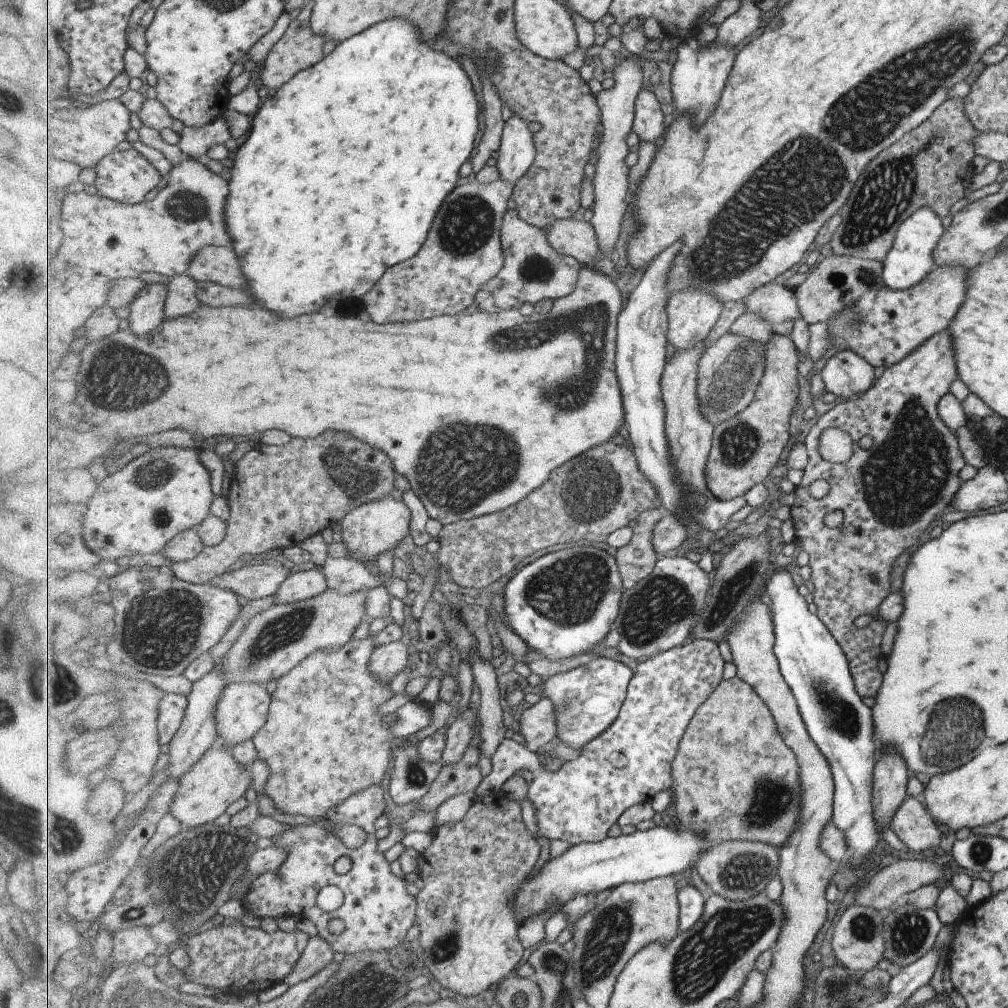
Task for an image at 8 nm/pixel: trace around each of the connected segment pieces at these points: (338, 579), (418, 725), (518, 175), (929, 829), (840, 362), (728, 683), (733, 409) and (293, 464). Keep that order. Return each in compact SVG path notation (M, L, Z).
M328 556L322 573L327 576L329 589L340 591L342 594L372 592L375 588L383 586L380 576L375 575L364 563L350 557Z
M414 700L408 701L395 712L395 719L390 722L393 736L405 738L415 735L432 724L432 710L424 708Z
M514 114L508 121L505 128L505 137L499 150L497 158L498 170L501 172L501 179L512 184L512 188L516 186L534 166L537 159L537 134L530 130L529 121L524 117Z
M907 796L893 816L891 828L910 850L937 851L942 833L923 800Z
M844 350L830 357L820 373L826 392L840 398L864 394L874 383L876 372L861 356Z
M738 676L725 680L710 697L710 700L705 702L704 706L701 706L701 710L693 718L689 730L686 731L685 738L682 739L678 758L674 761L673 775L675 782L673 800L681 826L689 829L693 828L698 832L702 831L703 835L708 835L709 839L712 839L713 842L718 842L718 844L724 842L724 840L752 840L773 844L782 849L793 838L797 828L801 826L802 797L805 795L805 789L802 788L801 784L801 762L797 752L790 748L790 745L782 736L779 724L767 702L751 684L748 684Z
M728 333L716 344L713 344L701 358L701 367L699 368L699 396L702 400L702 414L712 423L718 426L720 423L731 419L740 414L745 408L746 398L744 392L748 390L758 390L759 384L763 381L764 370L767 364L767 346L763 343L755 343L740 335Z
M330 430L326 431L324 435L320 435L318 438L302 438L302 437L292 437L289 443L285 445L260 445L255 449L248 452L237 464L236 464L236 475L232 479L233 485L232 490L229 490L228 499L231 504L231 509L233 512L233 517L229 523L229 531L226 540L219 547L206 547L200 556L197 556L191 561L186 561L183 563L174 564L174 569L176 574L181 577L183 581L190 581L191 583L196 583L199 585L206 585L217 576L223 575L228 571L232 570L234 566L240 565L240 558L242 556L252 556L263 555L268 553L268 550L273 548L292 548L292 546L300 546L306 538L314 536L324 530L327 526L332 526L335 528L340 528L343 520L354 510L364 505L369 505L374 501L379 501L389 495L390 492L394 494L396 490L396 482L398 482L398 474L400 473L395 465L394 459L388 456L387 452L383 450L374 448L374 445L367 443L366 441L360 440L357 436L347 433L346 431Z

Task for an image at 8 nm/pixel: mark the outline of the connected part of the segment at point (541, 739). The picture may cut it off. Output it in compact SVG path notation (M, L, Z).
M543 696L539 703L526 709L517 720L517 729L525 737L526 746L538 753L540 748L548 746L558 734L557 712L554 701Z

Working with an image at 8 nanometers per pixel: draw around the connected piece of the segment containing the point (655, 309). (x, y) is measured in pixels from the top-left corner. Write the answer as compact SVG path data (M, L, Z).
M677 241L674 246L665 250L655 263L644 274L638 287L629 296L625 310L621 312L617 346L617 371L621 388L624 390L627 410L629 436L637 452L641 469L660 491L663 508L669 514L686 513L697 520L696 526L704 530L718 532L730 520L732 514L740 512L748 500L746 496L723 501L716 496L698 497L692 485L681 476L677 468L676 454L668 434L668 408L663 392L663 376L667 369L669 342L669 280L672 279L673 264L685 241Z

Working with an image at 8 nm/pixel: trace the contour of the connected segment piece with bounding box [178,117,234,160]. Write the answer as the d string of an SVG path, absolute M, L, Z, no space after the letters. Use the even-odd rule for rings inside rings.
M226 117L215 120L203 127L187 126L182 133L182 140L178 144L188 157L204 158L213 146L230 142L234 137L229 120Z

